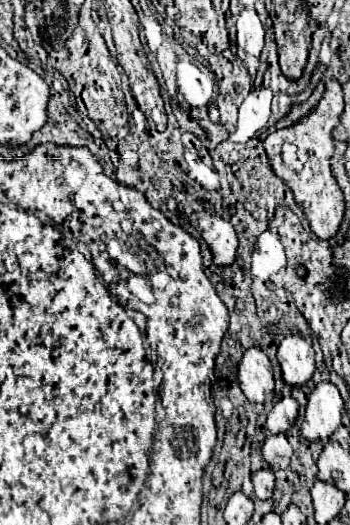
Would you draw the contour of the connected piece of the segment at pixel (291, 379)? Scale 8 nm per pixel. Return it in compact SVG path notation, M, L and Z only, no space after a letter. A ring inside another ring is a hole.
M289 334L283 338L277 350L277 360L281 364L283 380L289 386L303 386L315 370L315 352L299 334Z

